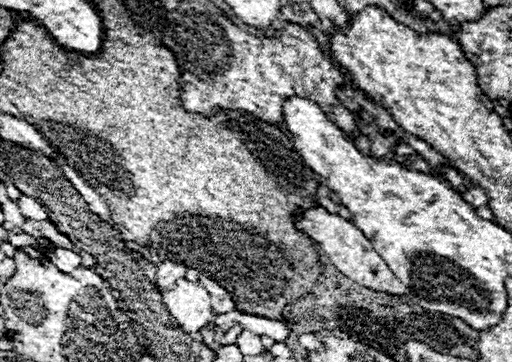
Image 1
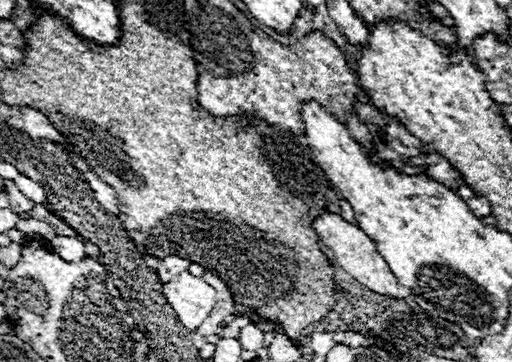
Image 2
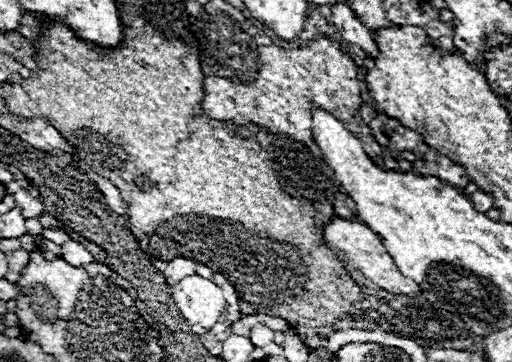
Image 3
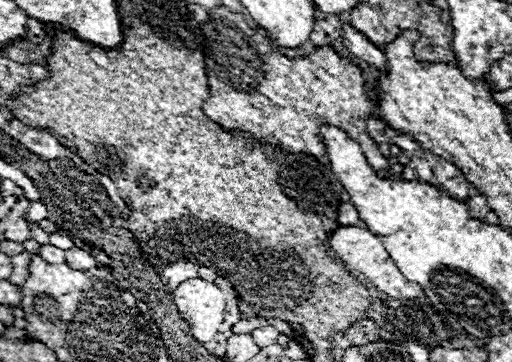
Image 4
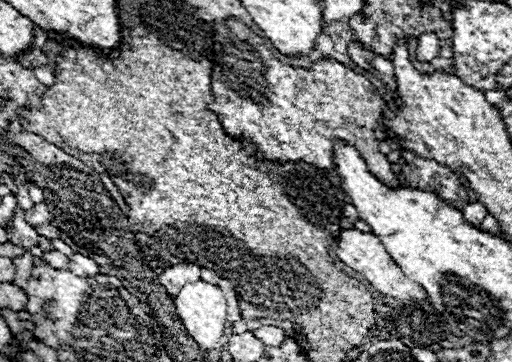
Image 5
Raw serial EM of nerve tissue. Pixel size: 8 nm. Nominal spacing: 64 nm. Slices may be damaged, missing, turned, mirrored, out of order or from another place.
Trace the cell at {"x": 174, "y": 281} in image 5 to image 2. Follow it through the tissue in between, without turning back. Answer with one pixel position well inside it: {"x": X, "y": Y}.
{"x": 172, "y": 265}

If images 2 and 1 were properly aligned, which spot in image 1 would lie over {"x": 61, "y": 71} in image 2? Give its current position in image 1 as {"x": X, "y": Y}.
{"x": 50, "y": 86}

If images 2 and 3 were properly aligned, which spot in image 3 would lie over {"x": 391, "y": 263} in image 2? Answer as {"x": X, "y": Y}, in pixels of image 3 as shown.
{"x": 397, "y": 256}

